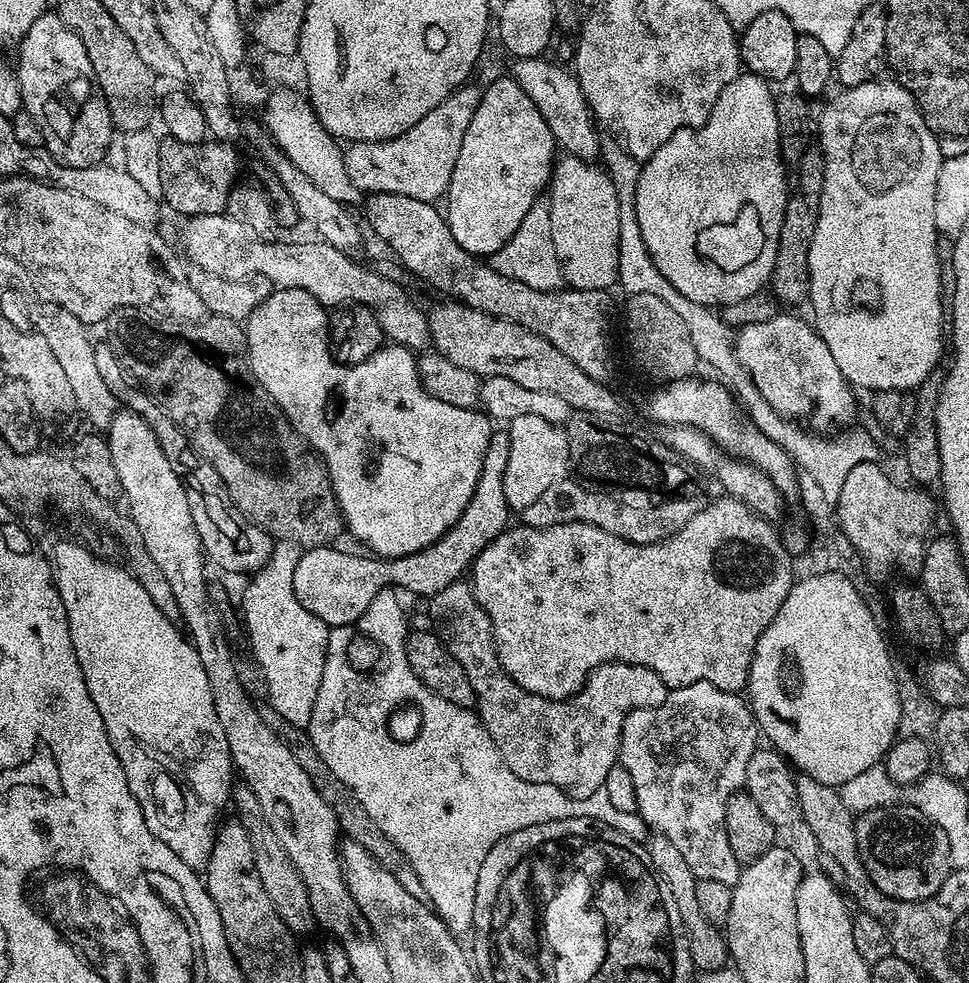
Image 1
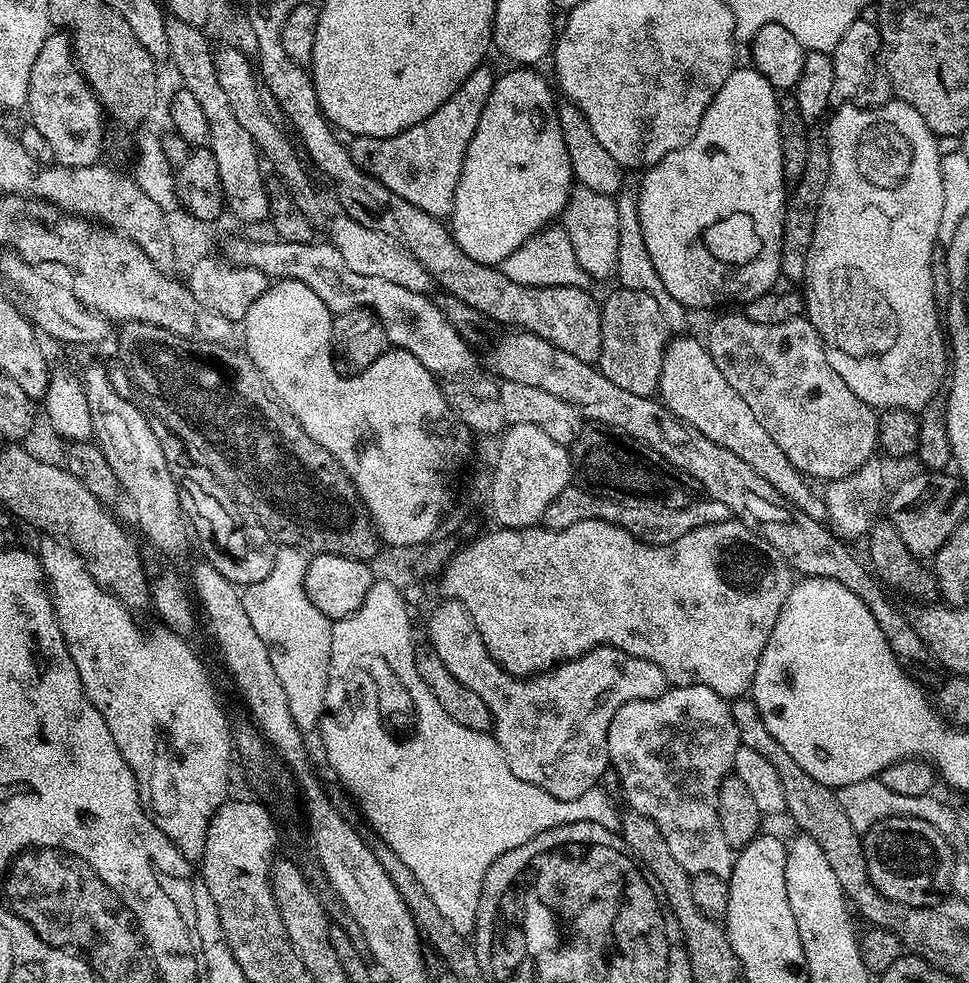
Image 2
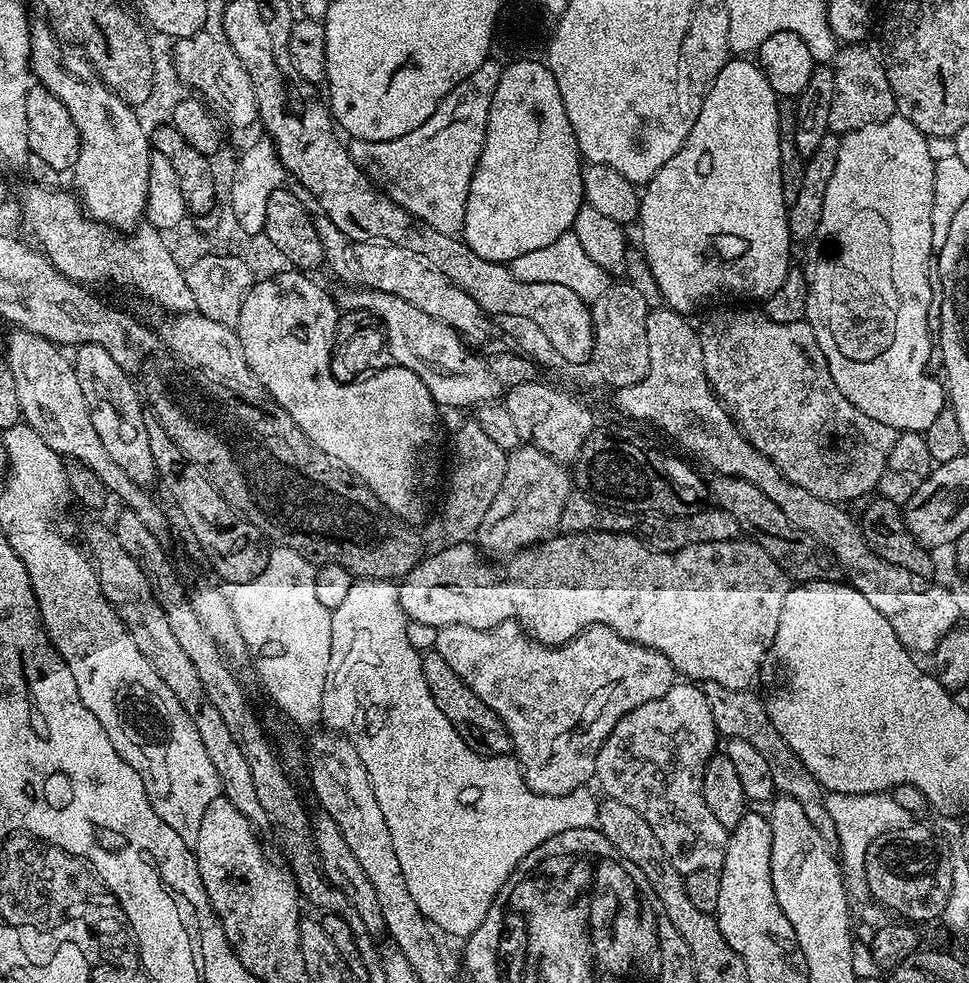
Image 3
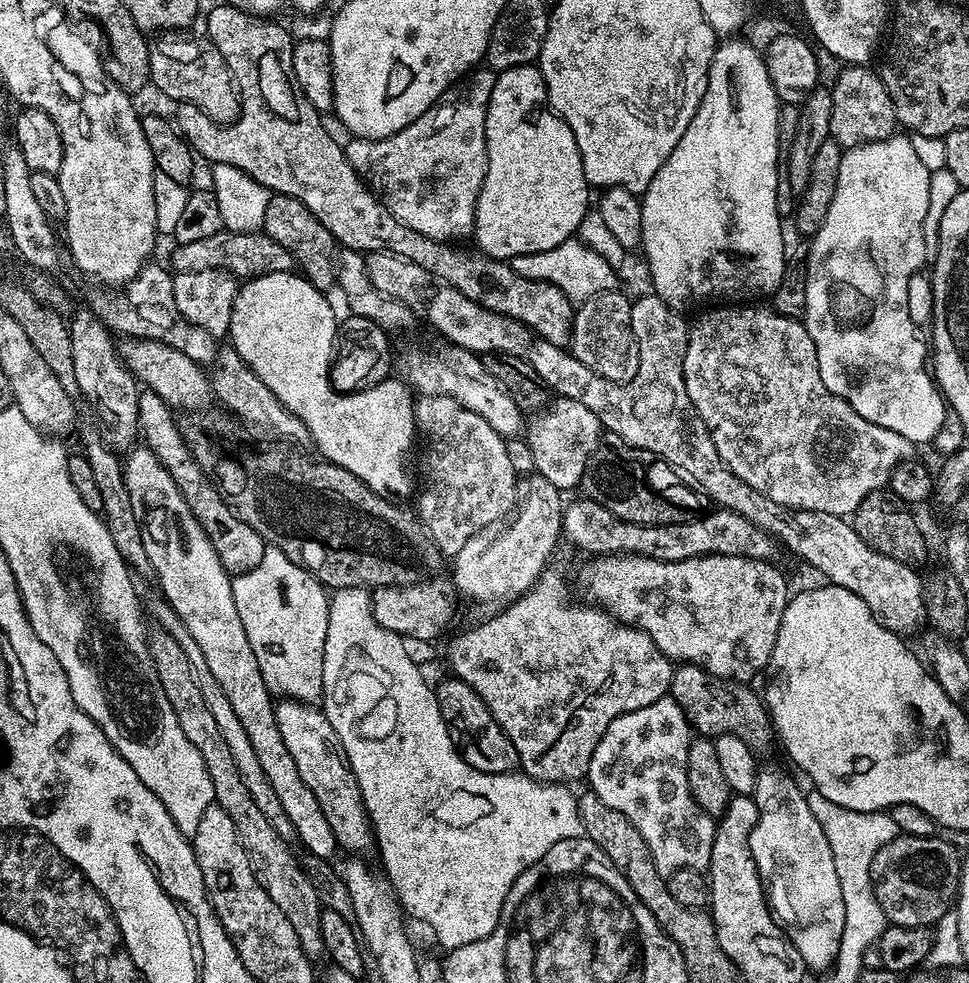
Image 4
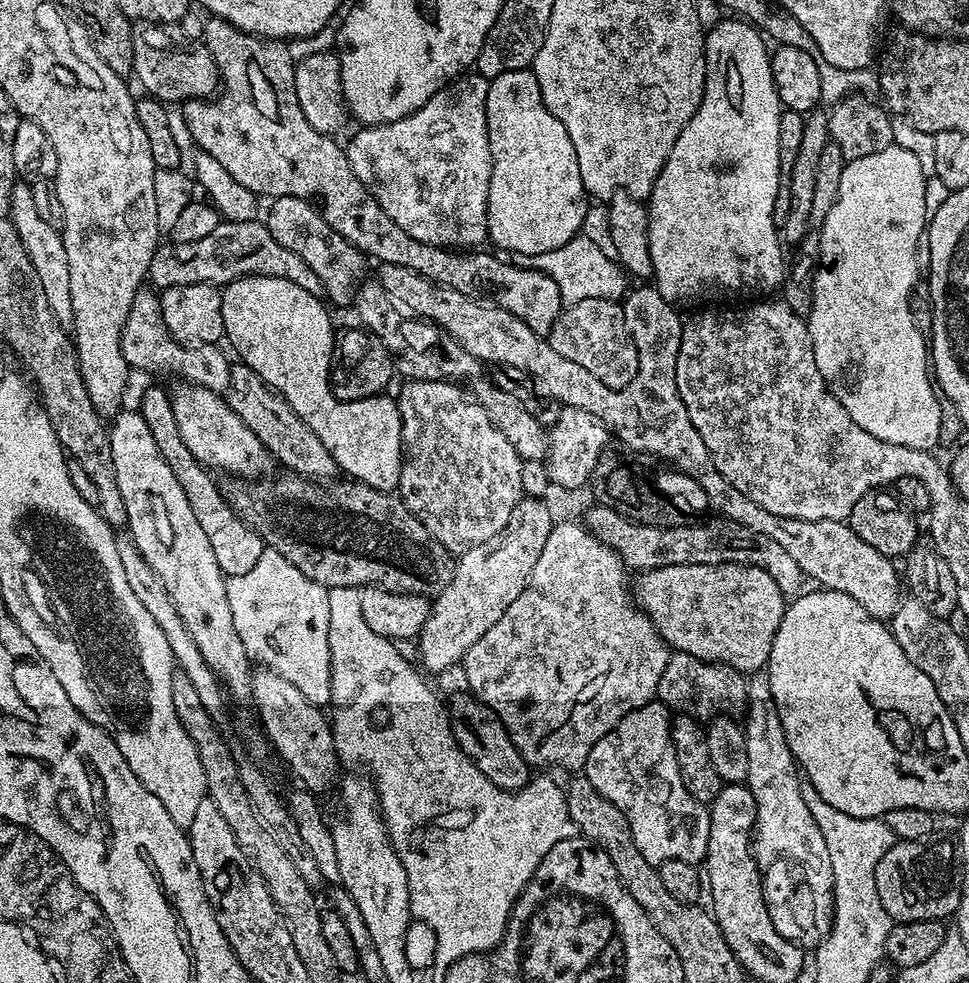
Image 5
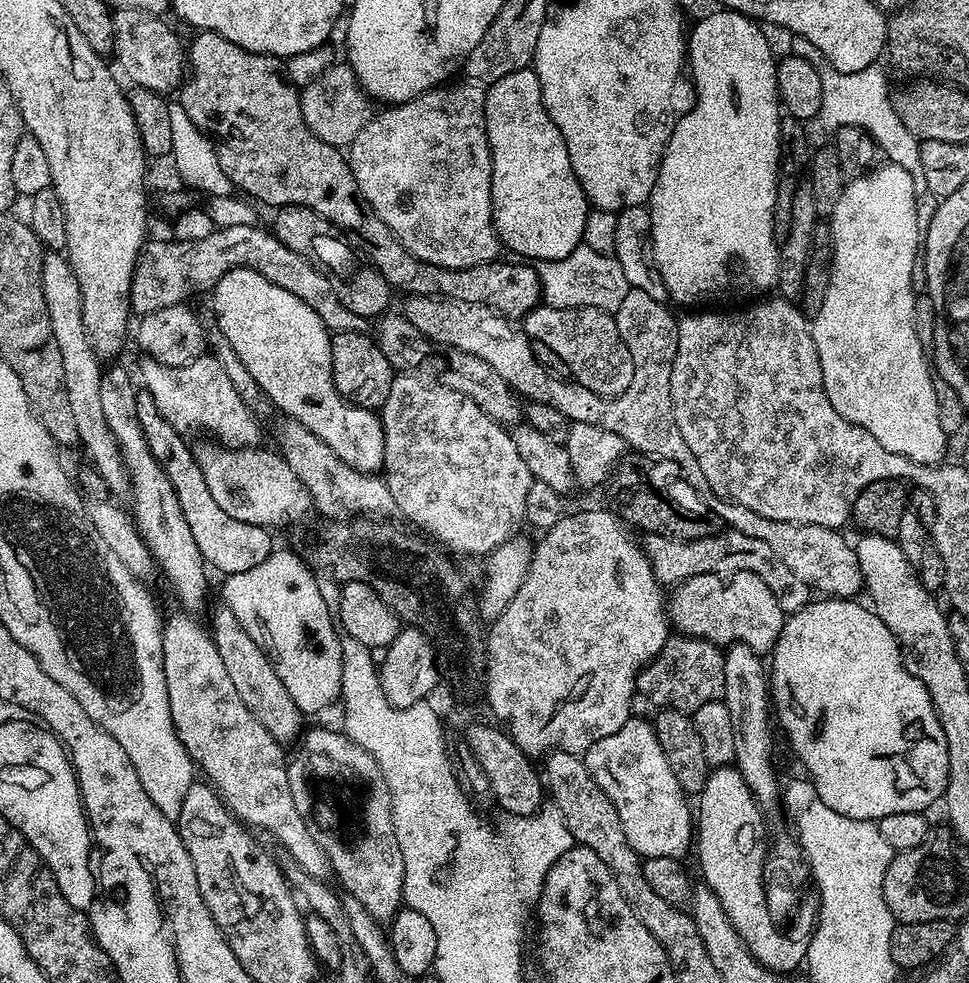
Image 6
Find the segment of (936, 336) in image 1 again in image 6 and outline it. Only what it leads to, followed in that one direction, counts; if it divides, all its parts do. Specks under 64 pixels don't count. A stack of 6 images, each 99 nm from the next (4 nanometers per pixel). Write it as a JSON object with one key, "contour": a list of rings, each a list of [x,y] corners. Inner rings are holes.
{"contour":[[[891,162],[881,163],[871,172],[865,172],[864,175],[849,179],[845,183],[842,198],[838,198],[838,206],[834,206],[830,217],[830,235],[832,238],[830,286],[826,290],[826,302],[822,302],[822,310],[818,310],[818,314],[811,317],[810,327],[814,346],[818,350],[818,362],[822,366],[822,382],[826,390],[826,398],[830,398],[830,406],[834,406],[834,410],[838,410],[840,417],[848,420],[851,424],[862,426],[862,430],[874,434],[874,438],[878,438],[878,442],[882,442],[882,446],[886,446],[886,450],[894,450],[894,454],[902,454],[919,464],[937,465],[947,457],[944,455],[948,452],[950,437],[942,430],[942,422],[940,421],[941,397],[936,396],[936,388],[932,385],[934,372],[930,367],[929,357],[926,355],[925,341],[924,344],[920,341],[923,339],[921,333],[916,330],[916,319],[914,318],[917,293],[912,292],[912,271],[915,268],[917,271],[918,257],[922,252],[922,229],[918,226],[917,199],[918,186],[914,182],[914,178],[905,168]]]}

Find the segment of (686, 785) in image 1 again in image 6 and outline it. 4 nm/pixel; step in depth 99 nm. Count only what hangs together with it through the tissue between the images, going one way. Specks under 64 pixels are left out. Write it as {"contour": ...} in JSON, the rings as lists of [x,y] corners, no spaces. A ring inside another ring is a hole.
{"contour":[[[629,718],[614,734],[594,742],[583,753],[584,765],[606,798],[614,802],[622,830],[626,830],[626,842],[641,858],[684,858],[694,844],[694,812],[688,809],[689,797],[666,762],[653,721],[636,719]]]}

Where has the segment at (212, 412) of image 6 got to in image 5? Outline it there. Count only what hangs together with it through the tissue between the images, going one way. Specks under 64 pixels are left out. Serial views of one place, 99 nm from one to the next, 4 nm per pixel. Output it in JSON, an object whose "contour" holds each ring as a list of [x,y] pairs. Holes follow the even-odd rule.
{"contour":[[[141,290],[130,306],[126,326],[122,326],[122,354],[129,369],[140,372],[173,372],[189,385],[206,387],[210,391],[223,393],[227,389],[232,369],[230,360],[219,352],[216,344],[185,346],[168,333],[160,313],[160,298],[155,291]]]}

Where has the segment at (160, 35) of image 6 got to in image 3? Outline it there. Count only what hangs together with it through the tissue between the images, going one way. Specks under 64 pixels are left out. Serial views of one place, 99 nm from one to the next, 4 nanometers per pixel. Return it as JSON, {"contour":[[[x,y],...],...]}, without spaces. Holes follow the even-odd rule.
{"contour":[[[205,30],[193,36],[181,36],[175,44],[176,72],[197,92],[193,92],[197,97],[203,98],[209,105],[217,104],[224,111],[225,118],[236,128],[248,128],[252,123],[257,123],[260,111],[250,74],[223,35],[216,33],[215,36],[211,30]]]}

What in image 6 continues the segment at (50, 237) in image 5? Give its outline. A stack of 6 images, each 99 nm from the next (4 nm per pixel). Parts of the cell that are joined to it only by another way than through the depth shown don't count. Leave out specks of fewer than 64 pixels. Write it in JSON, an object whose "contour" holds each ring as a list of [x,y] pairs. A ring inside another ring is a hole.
{"contour":[[[48,250],[42,262],[42,292],[46,298],[46,310],[50,314],[50,330],[54,330],[54,342],[62,353],[62,378],[66,386],[66,398],[70,398],[70,410],[74,413],[74,424],[78,426],[79,445],[84,446],[91,467],[106,478],[106,486],[113,497],[128,496],[132,490],[131,474],[123,462],[123,454],[107,426],[102,414],[101,385],[102,361],[94,354],[86,326],[82,322],[82,292],[72,265],[59,251]]]}

